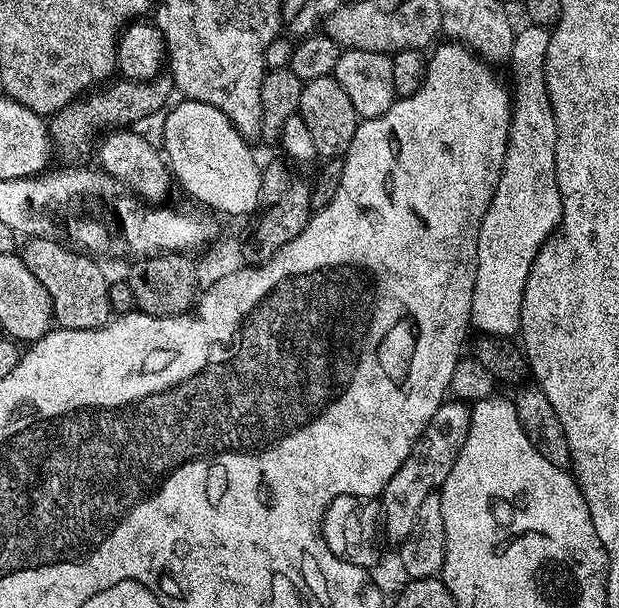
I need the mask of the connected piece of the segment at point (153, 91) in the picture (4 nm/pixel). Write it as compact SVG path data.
M159 75L152 81L118 79L79 100L73 101L70 105L64 106L48 121L51 136L56 142L57 156L59 153L66 160L63 162L66 163L81 162L78 160L89 149L91 152L92 146L95 144L94 125L96 128L102 129L101 131L113 131L119 127L137 126L137 121L140 121L139 123L149 122L157 112L164 109L165 100L168 99L171 88L171 78L166 75Z

